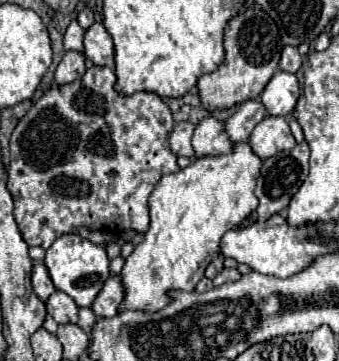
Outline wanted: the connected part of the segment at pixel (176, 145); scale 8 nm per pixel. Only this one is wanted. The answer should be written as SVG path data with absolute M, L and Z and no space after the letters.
M191 122L175 124L175 128L169 136L169 144L171 144L171 150L173 150L175 156L187 156L187 158L195 156L193 146L191 146L193 130L195 130L195 124L191 124Z

